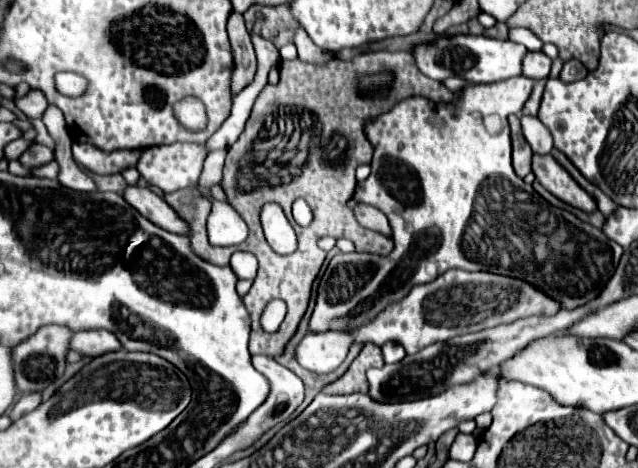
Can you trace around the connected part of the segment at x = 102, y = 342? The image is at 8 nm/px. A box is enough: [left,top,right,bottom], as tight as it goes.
[71,330,121,356]

